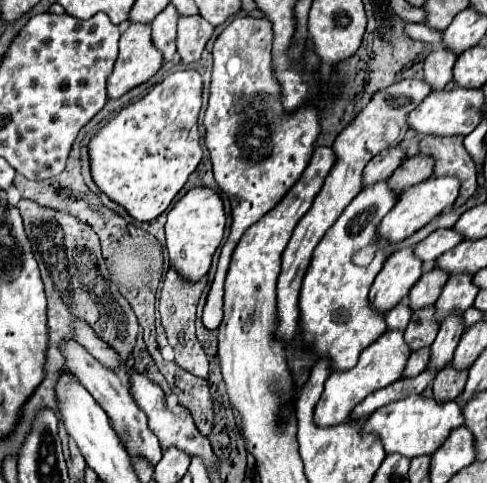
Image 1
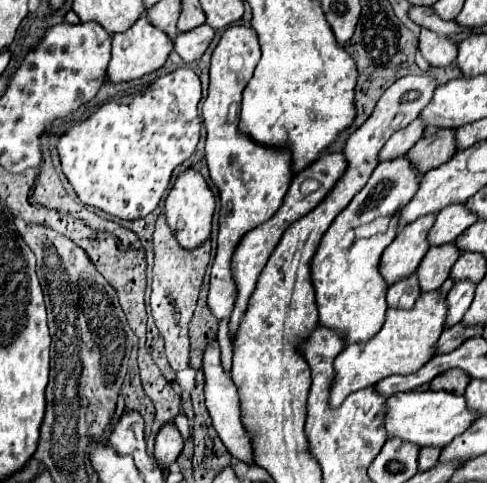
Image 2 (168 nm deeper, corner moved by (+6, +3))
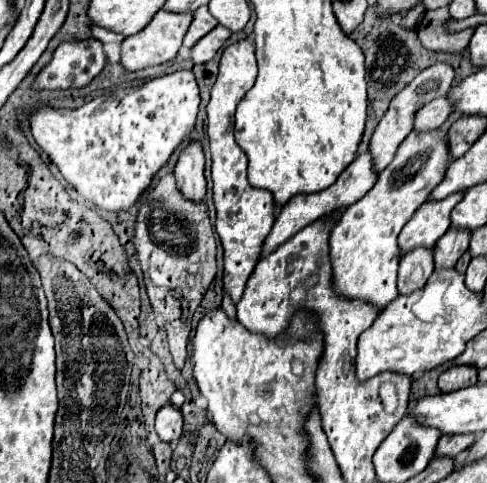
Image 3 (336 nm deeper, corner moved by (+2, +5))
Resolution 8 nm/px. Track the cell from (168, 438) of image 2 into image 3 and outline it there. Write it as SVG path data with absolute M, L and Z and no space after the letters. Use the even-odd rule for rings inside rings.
M170 402L156 414L156 432L166 442L178 442L182 436L182 412Z

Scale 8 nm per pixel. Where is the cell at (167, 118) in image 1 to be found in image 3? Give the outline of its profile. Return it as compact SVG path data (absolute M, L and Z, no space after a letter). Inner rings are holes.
M178 70L142 86L114 90L108 96L94 98L82 108L50 108L42 106L30 114L30 130L36 144L52 158L62 176L78 190L80 196L104 210L128 210L148 188L152 176L168 162L170 154L190 140L190 132L198 114L198 84L190 70Z

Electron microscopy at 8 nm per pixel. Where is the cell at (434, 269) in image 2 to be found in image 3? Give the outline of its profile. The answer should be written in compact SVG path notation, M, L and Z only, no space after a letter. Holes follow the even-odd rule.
M448 228L448 232L434 246L434 264L440 268L454 268L462 252L468 250L470 230L468 228Z

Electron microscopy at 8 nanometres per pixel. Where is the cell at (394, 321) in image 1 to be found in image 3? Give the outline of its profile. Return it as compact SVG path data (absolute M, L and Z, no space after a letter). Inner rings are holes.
M412 248L400 258L398 292L410 294L424 288L428 276L434 270L434 248Z

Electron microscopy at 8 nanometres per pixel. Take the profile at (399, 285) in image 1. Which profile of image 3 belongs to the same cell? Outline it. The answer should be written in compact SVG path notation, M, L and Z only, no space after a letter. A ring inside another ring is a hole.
M464 192L446 196L444 200L426 200L400 232L400 250L406 254L416 246L432 248L438 238L450 228L450 212L462 200Z

